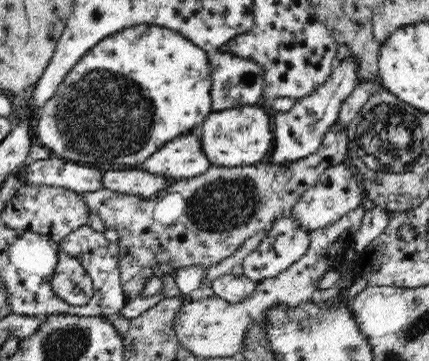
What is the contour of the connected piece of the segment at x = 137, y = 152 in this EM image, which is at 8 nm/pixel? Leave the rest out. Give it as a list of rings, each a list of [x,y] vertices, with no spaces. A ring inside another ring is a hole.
[[[136,25],[135,27],[125,28],[120,32],[107,36],[98,44],[95,44],[87,51],[82,58],[71,68],[71,71],[64,76],[62,84],[56,88],[54,96],[44,102],[42,115],[37,121],[38,125],[34,128],[35,140],[41,147],[45,147],[50,153],[60,159],[73,161],[88,167],[100,166],[100,164],[126,165],[131,168],[141,168],[144,162],[155,154],[164,144],[176,139],[180,134],[190,132],[194,126],[198,126],[212,112],[212,97],[210,97],[210,68],[208,68],[208,56],[204,50],[198,48],[190,40],[184,38],[177,32],[170,31],[156,25]]]

